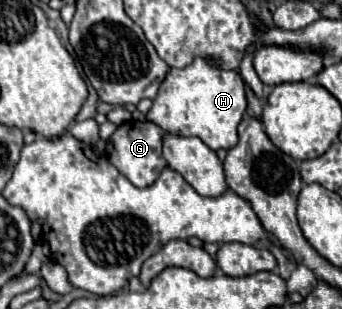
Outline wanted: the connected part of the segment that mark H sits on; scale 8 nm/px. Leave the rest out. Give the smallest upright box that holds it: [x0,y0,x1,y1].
[146,58,246,150]

